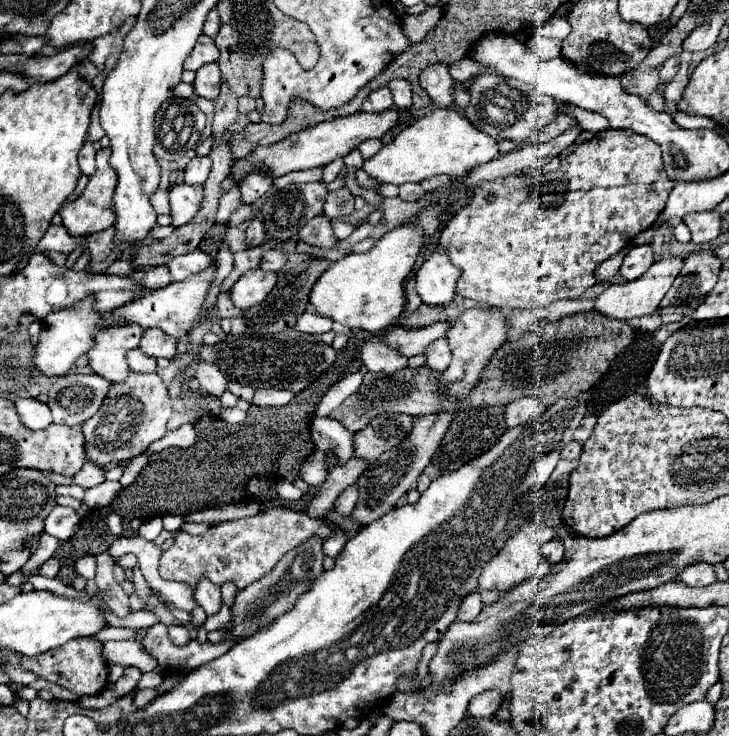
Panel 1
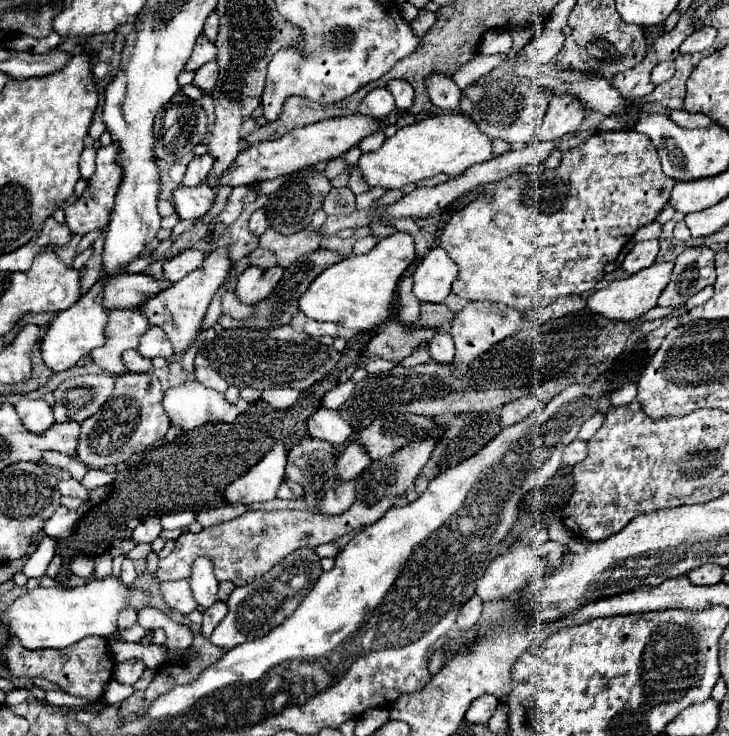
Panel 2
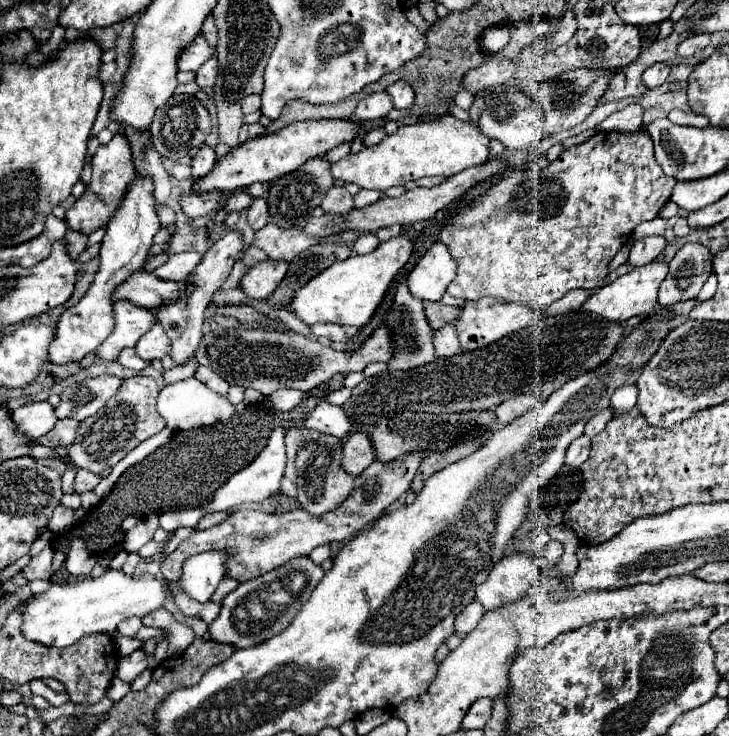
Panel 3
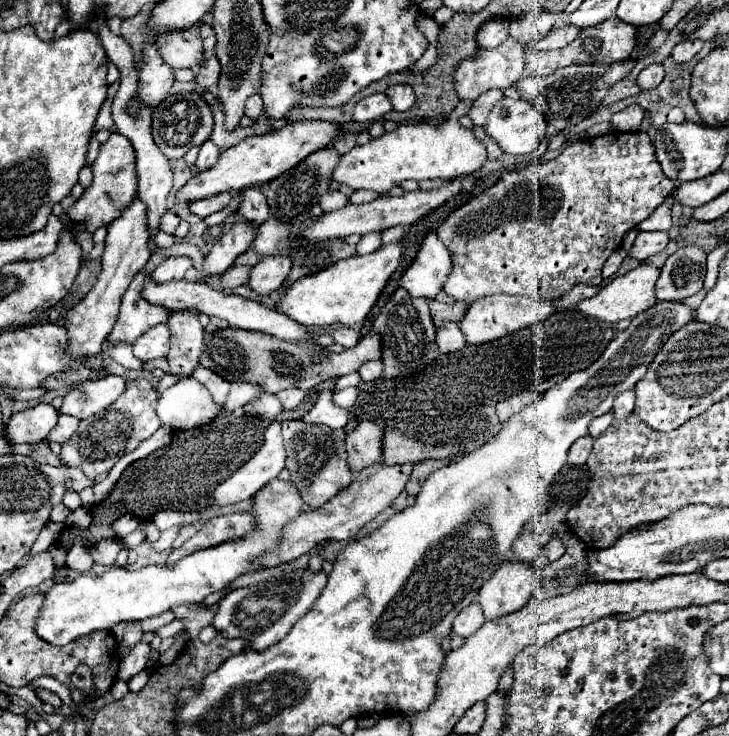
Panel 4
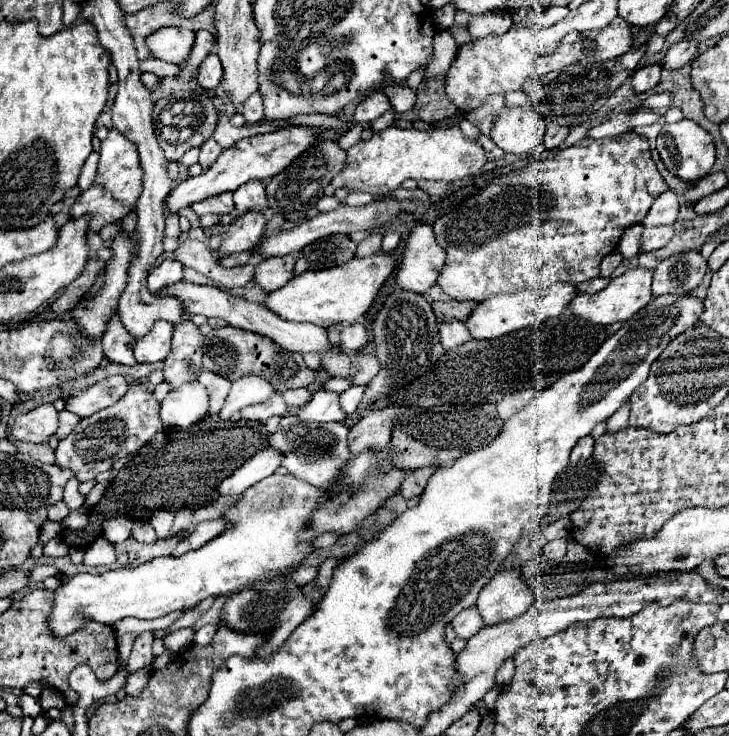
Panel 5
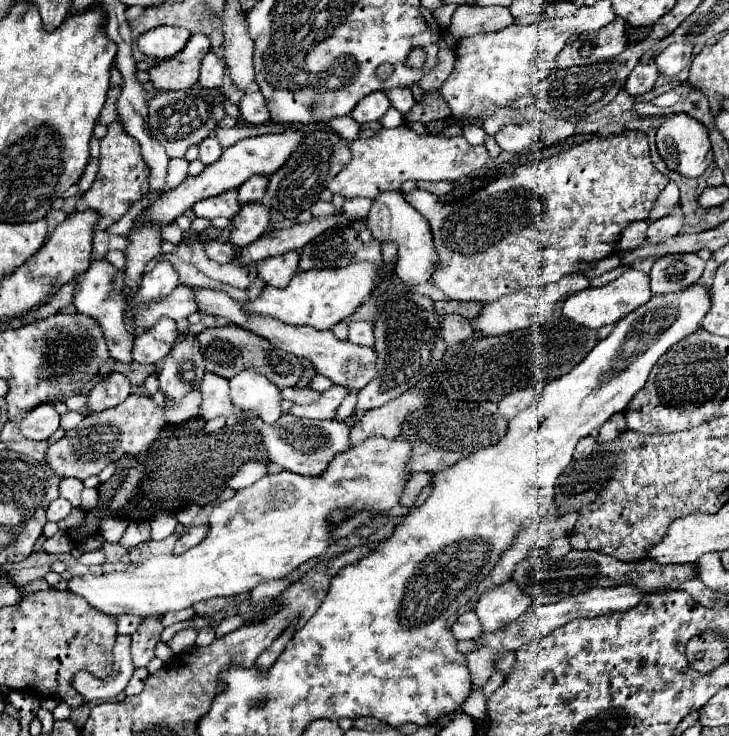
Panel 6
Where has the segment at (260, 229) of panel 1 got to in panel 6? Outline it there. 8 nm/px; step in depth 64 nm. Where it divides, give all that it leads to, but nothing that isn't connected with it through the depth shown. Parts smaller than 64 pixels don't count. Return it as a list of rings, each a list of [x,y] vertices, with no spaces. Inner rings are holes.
[[[252,176],[238,188],[238,200],[240,204],[252,204],[252,202],[264,202],[268,176]]]

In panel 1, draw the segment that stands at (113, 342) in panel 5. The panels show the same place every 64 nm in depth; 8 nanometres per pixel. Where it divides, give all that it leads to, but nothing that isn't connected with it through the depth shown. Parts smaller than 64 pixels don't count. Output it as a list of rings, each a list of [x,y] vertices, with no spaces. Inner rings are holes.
[[[140,348],[128,352],[128,366],[132,372],[156,372],[158,370],[156,358],[144,356],[144,352],[140,352]]]

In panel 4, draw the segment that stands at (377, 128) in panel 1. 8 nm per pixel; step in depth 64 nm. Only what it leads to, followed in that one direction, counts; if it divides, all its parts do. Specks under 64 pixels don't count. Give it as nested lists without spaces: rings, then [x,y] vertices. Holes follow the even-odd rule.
[[[302,120],[302,122],[292,122],[286,124],[280,130],[262,134],[262,136],[250,136],[248,140],[242,140],[240,144],[224,150],[208,172],[202,172],[194,176],[186,186],[178,190],[178,200],[180,202],[192,202],[198,198],[208,198],[220,192],[238,192],[250,186],[258,186],[264,182],[272,182],[276,176],[288,172],[288,168],[294,168],[304,160],[308,154],[332,146],[338,138],[342,136],[342,128],[336,122],[322,122],[322,120]]]

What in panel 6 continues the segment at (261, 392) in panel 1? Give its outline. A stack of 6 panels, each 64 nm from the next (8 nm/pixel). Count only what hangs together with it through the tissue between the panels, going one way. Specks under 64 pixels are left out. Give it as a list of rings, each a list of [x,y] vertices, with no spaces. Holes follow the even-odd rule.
[[[284,388],[282,398],[290,400],[292,404],[310,404],[320,396],[320,392],[310,388]]]

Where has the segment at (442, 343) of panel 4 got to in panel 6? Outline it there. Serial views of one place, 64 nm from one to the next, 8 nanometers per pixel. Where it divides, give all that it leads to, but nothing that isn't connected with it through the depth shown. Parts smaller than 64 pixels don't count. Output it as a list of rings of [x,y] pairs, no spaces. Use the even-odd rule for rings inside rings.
[[[448,314],[442,322],[442,338],[448,346],[456,346],[464,340],[470,340],[474,334],[470,320],[458,314]]]

